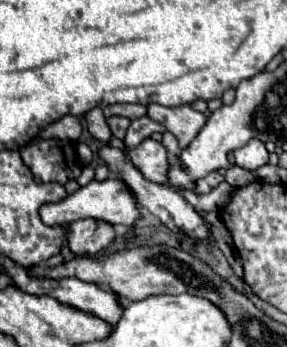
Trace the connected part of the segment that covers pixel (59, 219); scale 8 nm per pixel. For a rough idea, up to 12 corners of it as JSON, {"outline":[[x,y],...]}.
{"outline":[[123,179],[91,181],[43,205],[45,225],[103,219],[133,227],[139,205]]}

